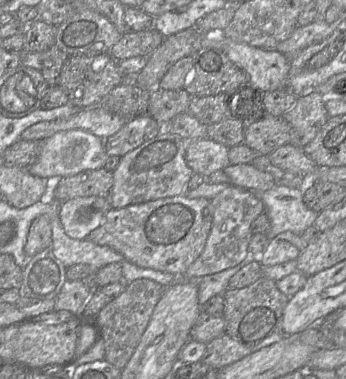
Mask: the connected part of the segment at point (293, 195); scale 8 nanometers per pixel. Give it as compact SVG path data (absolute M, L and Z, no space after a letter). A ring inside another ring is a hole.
M275 185L257 194L270 221L270 229L266 233L268 242L283 232L301 235L314 225L319 214L304 204L303 189Z

